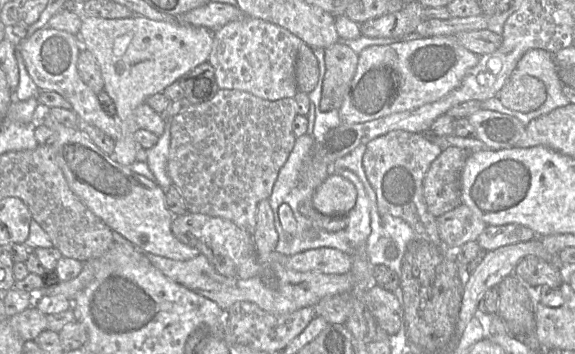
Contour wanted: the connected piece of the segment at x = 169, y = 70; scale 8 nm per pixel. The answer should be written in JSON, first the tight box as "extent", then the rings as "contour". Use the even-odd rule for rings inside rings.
{"extent":[79,16,213,166],"contour":[[[82,16],[79,31],[82,48],[90,51],[96,58],[104,90],[115,104],[115,118],[120,128],[120,138],[115,141],[113,160],[123,166],[131,166],[136,161],[140,144],[135,139],[138,130],[134,118],[135,109],[145,100],[178,81],[184,74],[207,62],[213,33],[205,28],[198,28],[186,23],[156,21],[143,16],[122,19],[105,19]]]}

